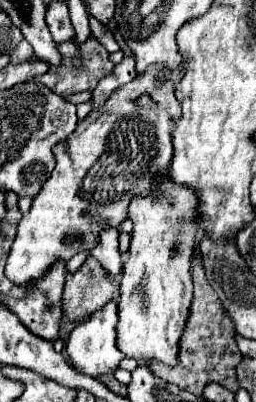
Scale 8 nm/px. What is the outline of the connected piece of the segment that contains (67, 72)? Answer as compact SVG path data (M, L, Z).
M93 36L81 46L81 58L83 58L81 68L73 66L73 56L77 52L75 40L59 44L57 48L63 56L61 66L51 66L47 74L37 78L37 82L45 84L47 88L51 88L55 94L63 98L69 94L93 90L97 82L113 70L113 64L109 62L109 52Z

